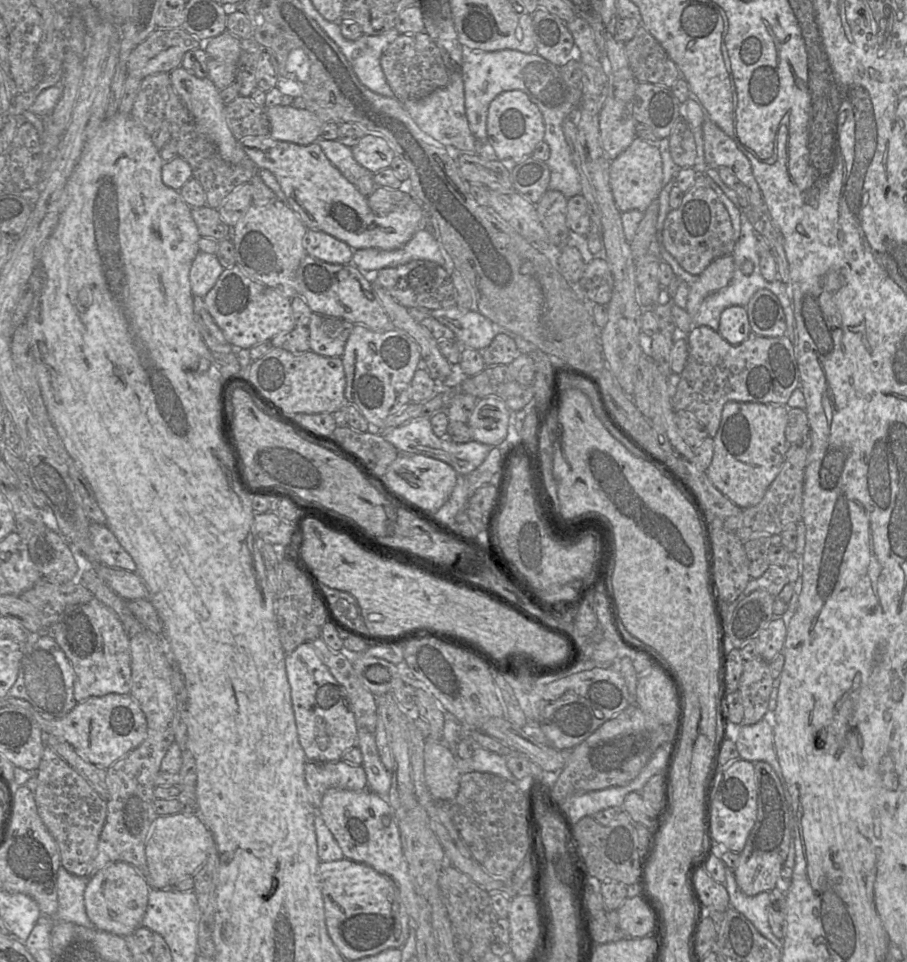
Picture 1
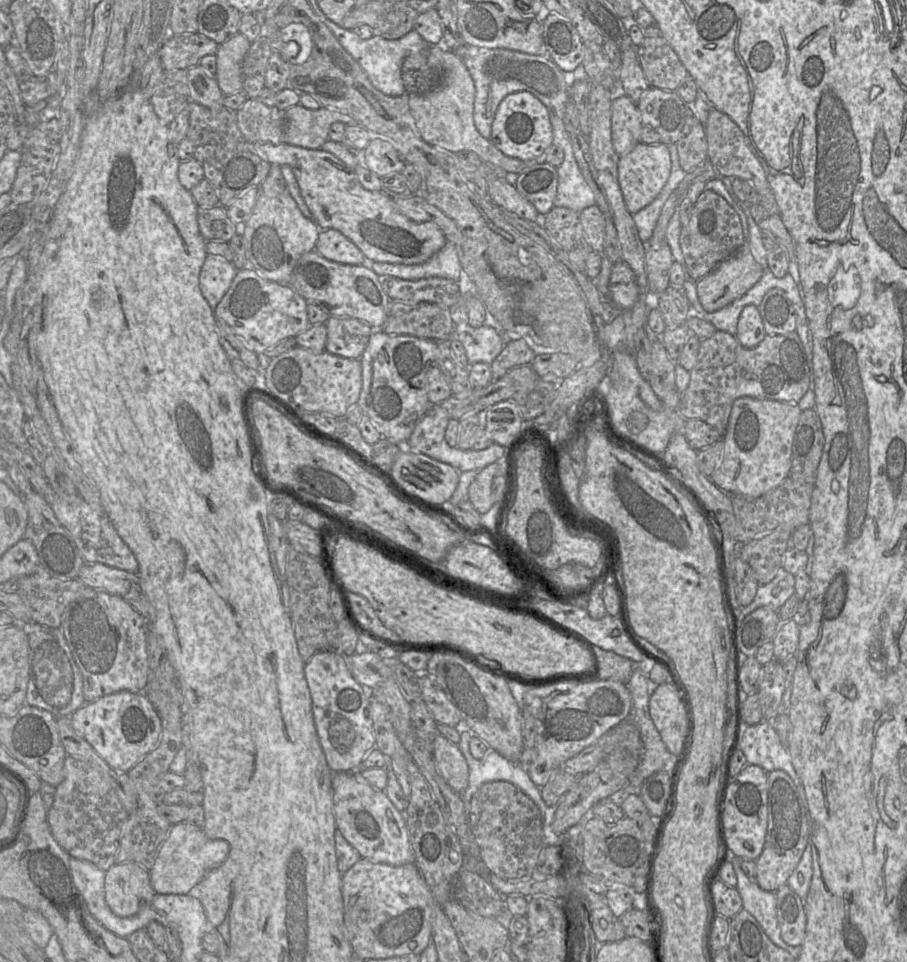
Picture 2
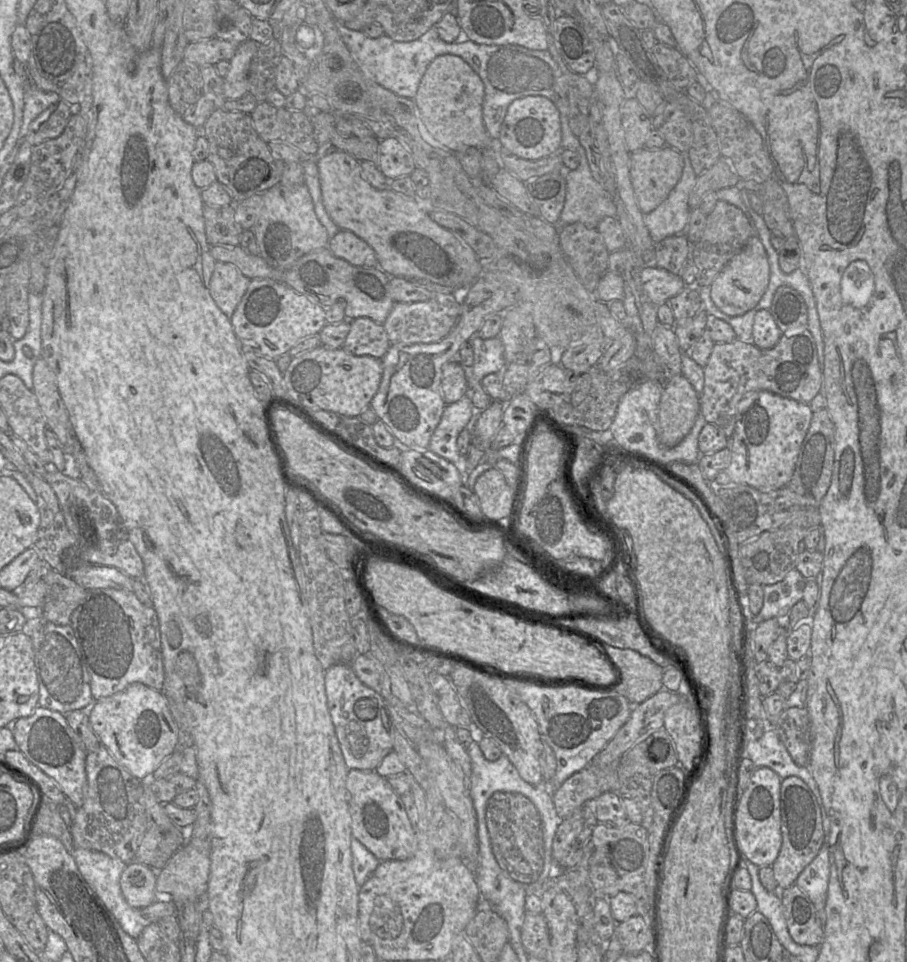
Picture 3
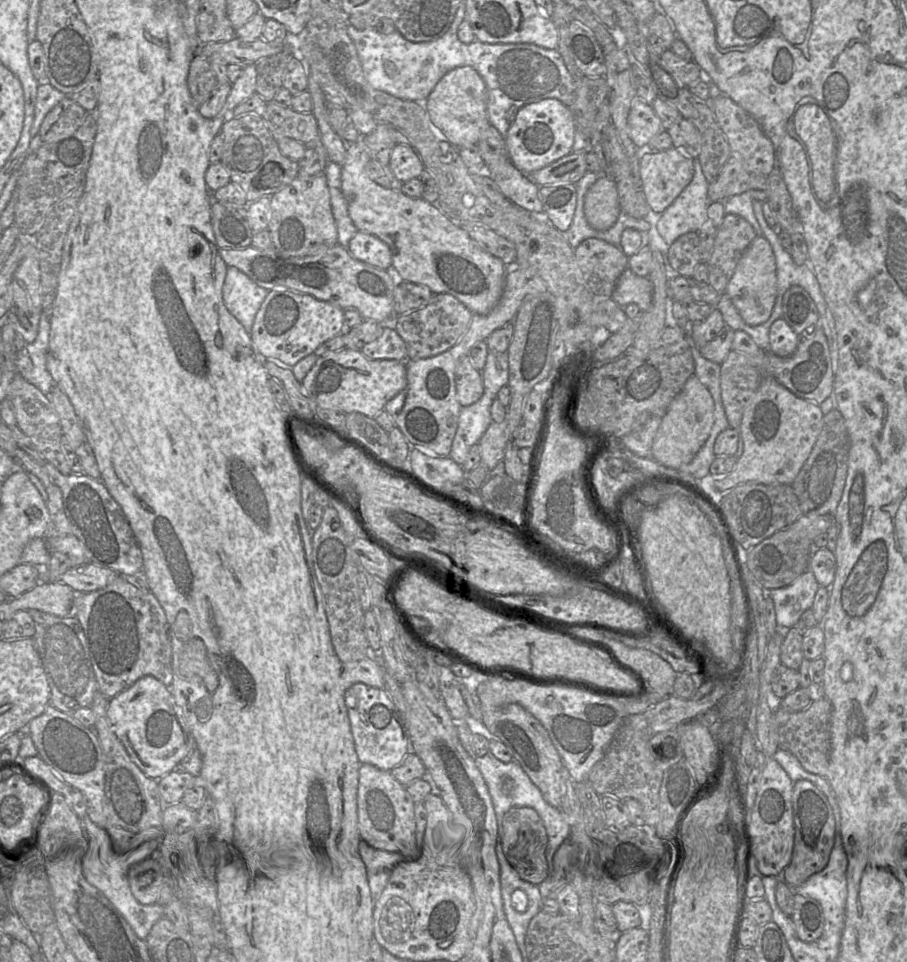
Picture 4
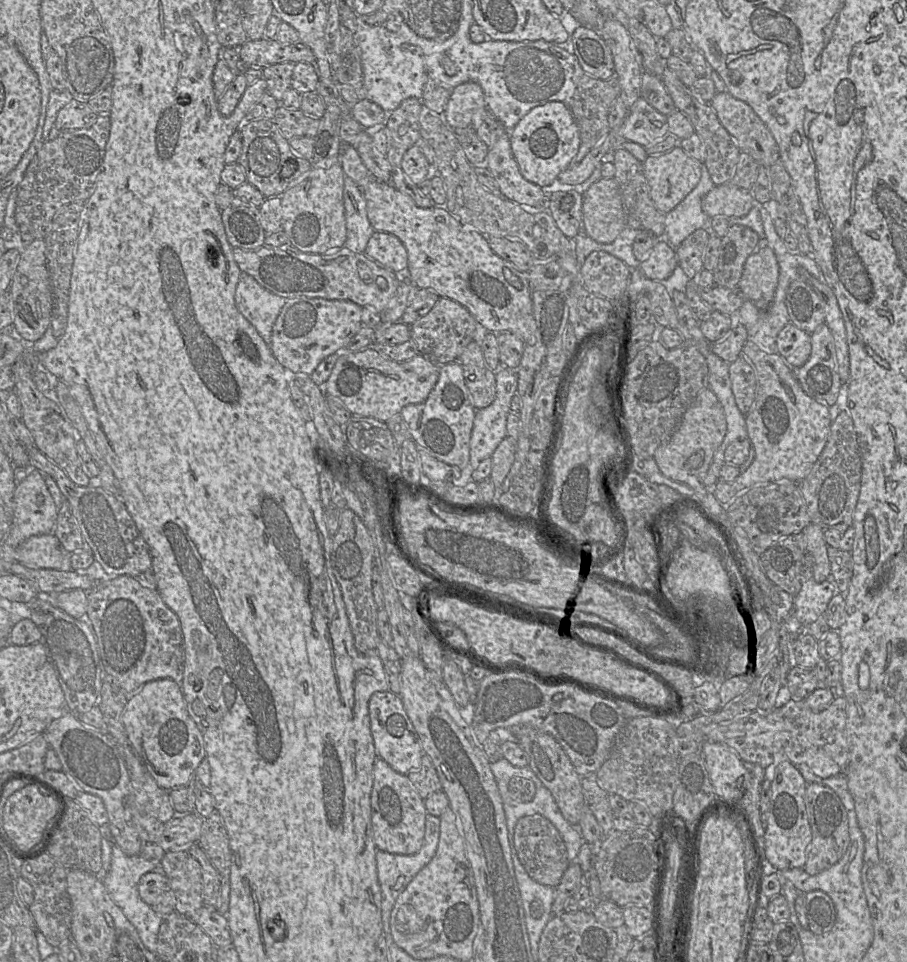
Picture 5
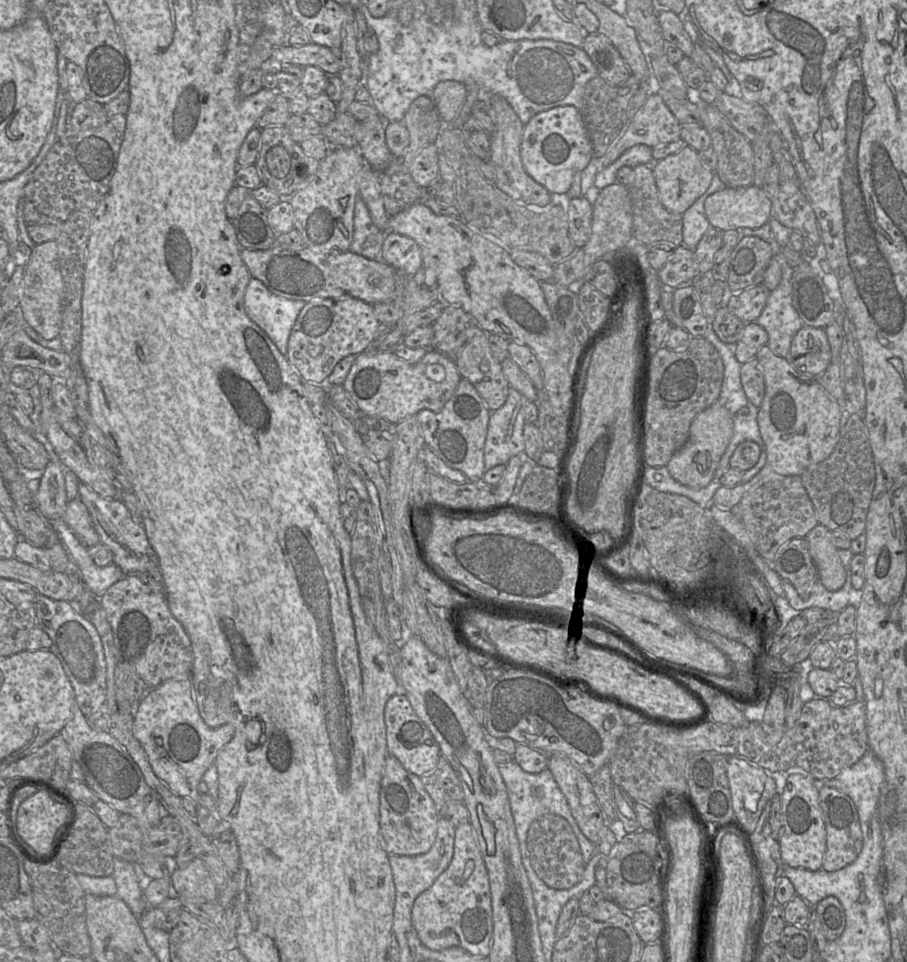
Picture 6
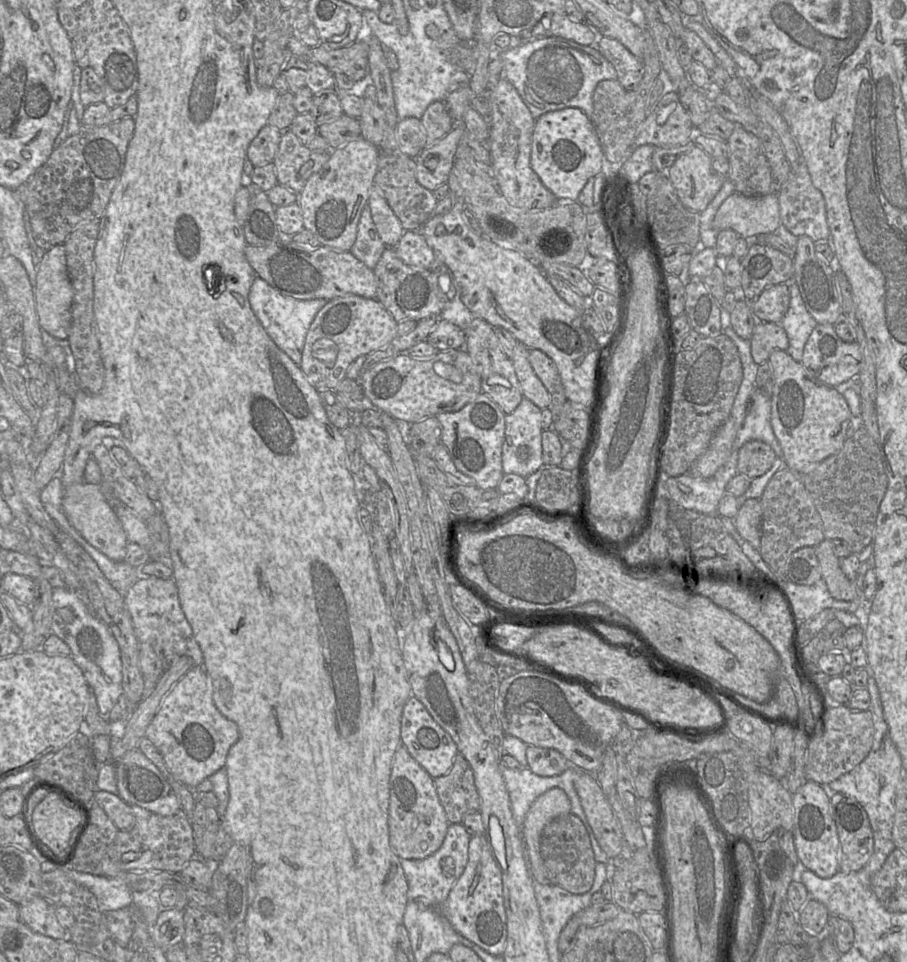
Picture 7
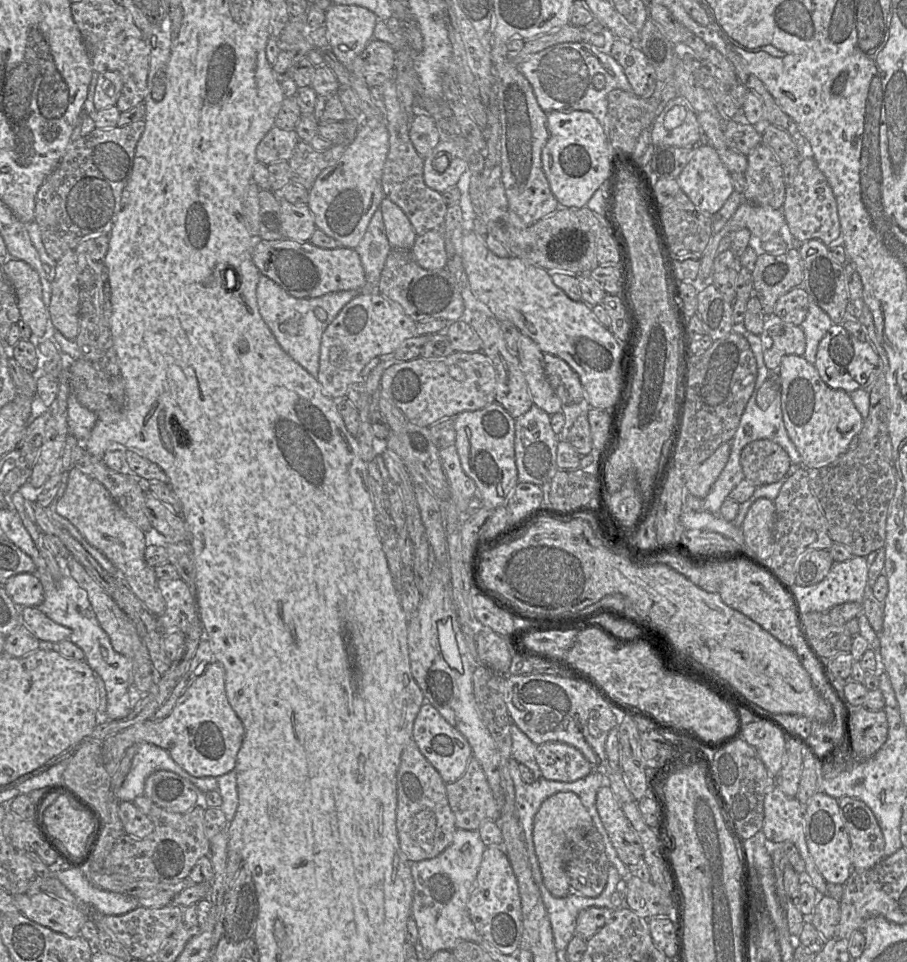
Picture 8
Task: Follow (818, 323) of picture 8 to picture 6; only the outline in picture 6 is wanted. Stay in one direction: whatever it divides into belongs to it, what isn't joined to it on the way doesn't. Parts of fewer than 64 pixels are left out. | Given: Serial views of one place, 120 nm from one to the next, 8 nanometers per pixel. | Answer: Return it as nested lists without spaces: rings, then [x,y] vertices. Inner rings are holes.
[[[784,263],[781,281],[770,292],[762,313],[755,321],[767,331],[769,349],[789,361],[793,337],[805,326],[792,304],[793,273],[794,267]]]

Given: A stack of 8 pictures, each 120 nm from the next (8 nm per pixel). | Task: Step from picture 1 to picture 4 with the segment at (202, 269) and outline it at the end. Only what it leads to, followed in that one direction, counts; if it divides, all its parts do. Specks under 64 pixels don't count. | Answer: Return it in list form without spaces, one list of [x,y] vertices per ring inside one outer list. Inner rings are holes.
[[[228,266],[222,293],[229,312],[249,332],[268,290],[257,285],[239,269]]]

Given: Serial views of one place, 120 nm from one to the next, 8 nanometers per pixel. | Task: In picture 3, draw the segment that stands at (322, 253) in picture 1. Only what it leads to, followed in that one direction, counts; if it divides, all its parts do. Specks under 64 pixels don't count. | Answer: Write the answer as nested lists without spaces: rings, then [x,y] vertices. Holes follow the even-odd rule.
[[[340,230],[334,237],[330,238],[327,248],[334,256],[354,266],[378,266],[375,251],[351,231]]]

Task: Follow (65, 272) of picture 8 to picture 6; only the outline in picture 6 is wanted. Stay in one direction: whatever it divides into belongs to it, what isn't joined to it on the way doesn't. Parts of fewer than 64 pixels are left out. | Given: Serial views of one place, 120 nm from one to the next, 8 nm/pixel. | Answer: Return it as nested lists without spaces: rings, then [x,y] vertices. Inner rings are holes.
[[[55,241],[36,244],[31,248],[29,260],[20,283],[19,306],[27,323],[44,339],[58,338],[62,324],[64,283],[58,264]]]

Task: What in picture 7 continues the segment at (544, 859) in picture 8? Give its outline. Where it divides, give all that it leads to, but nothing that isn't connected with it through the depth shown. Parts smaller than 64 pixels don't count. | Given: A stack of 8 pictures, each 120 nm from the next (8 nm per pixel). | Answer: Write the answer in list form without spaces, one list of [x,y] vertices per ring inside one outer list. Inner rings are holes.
[[[551,788],[531,805],[523,826],[523,854],[535,881],[550,884],[540,854],[540,837],[544,827],[554,819],[571,813],[571,802],[564,790]]]

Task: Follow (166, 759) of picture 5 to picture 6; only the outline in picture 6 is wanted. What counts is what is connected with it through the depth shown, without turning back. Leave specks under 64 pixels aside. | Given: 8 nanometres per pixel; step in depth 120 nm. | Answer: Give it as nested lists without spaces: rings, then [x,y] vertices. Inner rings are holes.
[[[190,673],[186,678],[172,677],[154,688],[147,689],[135,707],[133,732],[158,778],[180,797],[196,800],[199,796],[197,789],[199,781],[202,780],[206,770],[215,763],[219,751],[232,739],[234,727],[225,724],[218,728],[210,728],[204,723],[194,699]]]

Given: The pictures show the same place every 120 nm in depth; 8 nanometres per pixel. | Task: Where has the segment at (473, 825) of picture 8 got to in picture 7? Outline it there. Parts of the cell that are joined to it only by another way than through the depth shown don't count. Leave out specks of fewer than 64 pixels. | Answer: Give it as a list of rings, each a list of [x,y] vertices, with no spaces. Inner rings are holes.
[[[457,754],[446,774],[434,778],[434,785],[450,824],[462,824],[467,814],[479,811],[473,770],[461,754]]]

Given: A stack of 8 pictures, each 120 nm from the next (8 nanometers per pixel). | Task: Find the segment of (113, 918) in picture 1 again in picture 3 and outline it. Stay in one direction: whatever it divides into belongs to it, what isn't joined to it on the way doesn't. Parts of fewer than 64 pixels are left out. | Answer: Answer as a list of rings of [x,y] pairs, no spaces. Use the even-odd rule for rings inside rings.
[[[130,862],[120,877],[121,892],[127,903],[137,909],[156,901],[157,874],[142,863]]]

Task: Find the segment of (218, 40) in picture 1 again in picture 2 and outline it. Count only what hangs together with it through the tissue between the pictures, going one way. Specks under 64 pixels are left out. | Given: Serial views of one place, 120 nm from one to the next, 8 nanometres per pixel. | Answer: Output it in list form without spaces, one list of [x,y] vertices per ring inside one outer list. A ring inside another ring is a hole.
[[[241,33],[219,44],[215,54],[217,58],[215,78],[224,96],[243,89],[242,64],[250,46],[249,39]]]

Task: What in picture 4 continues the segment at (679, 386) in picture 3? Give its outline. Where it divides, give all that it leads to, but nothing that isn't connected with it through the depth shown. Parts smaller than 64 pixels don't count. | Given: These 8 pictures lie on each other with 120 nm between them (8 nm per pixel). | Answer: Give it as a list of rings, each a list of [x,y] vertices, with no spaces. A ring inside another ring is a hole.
[[[696,376],[690,377],[661,418],[652,443],[652,458],[672,469],[679,469],[690,463],[710,435],[714,424],[714,410],[715,404],[708,389]]]

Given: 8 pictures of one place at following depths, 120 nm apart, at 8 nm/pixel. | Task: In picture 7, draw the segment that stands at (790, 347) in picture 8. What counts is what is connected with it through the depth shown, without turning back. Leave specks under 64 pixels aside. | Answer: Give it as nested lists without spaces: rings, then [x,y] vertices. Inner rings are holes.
[[[758,322],[750,339],[751,355],[756,364],[768,362],[773,350],[787,350],[789,339],[779,323]]]

